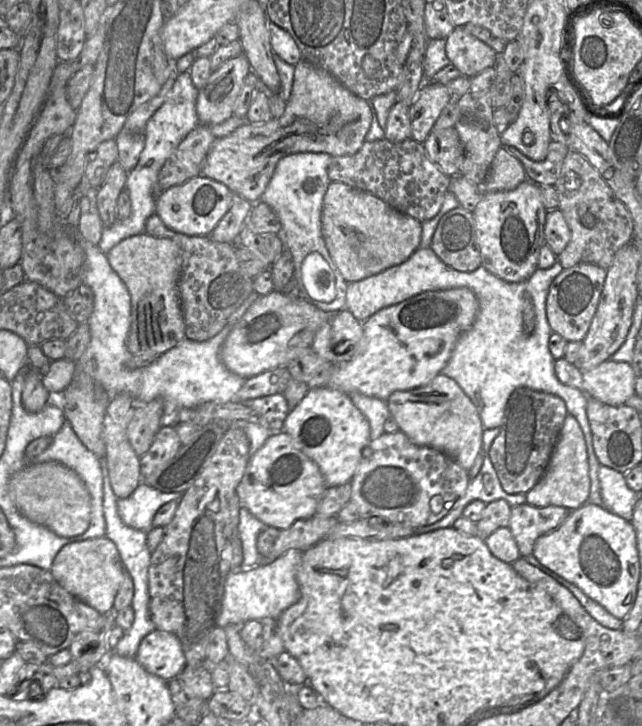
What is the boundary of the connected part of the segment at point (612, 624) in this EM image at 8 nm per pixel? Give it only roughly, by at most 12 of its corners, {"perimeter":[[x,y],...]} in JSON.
{"perimeter":[[535,556],[525,560],[567,588],[587,613],[605,628],[621,629],[623,620],[610,614],[580,588],[543,566]]}

